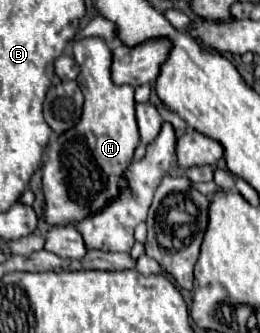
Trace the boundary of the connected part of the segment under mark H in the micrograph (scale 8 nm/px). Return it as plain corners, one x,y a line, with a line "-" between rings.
84,38
72,44
72,54
76,62
80,64
80,74
78,74
78,86
84,94
84,108
80,122
76,130
66,130
58,134
54,142
48,144
46,152
46,162
42,164
42,190
44,190
44,218
50,226
66,226
66,224
76,224
92,214
98,214
104,210
104,206
112,204
124,188
128,188
128,180
124,178
124,172
128,166
134,162
134,150
140,144
140,134
138,134
138,124
136,124
136,114
134,114
134,88
118,88
110,80
110,62
112,54
106,46
104,40
100,38

